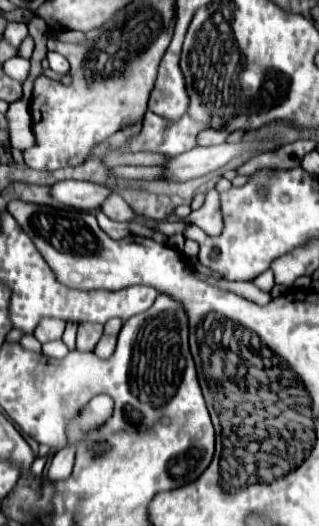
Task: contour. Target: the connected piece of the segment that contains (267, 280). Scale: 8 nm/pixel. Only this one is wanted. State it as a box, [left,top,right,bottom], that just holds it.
[252,270,274,290]

